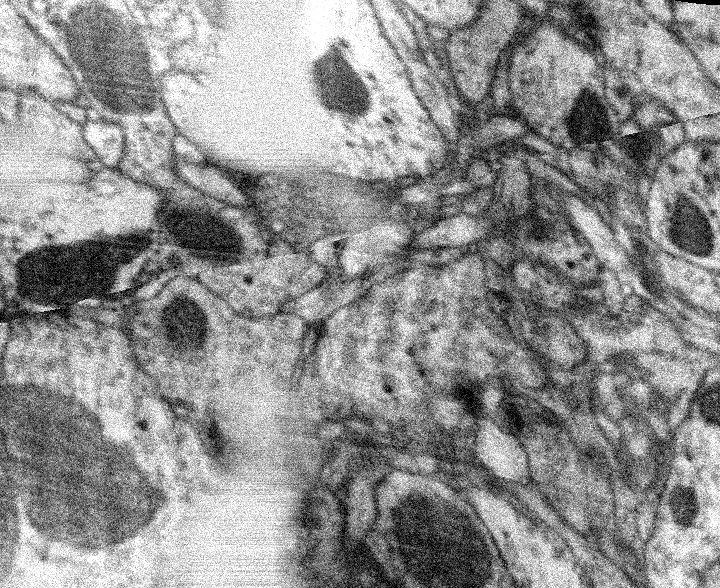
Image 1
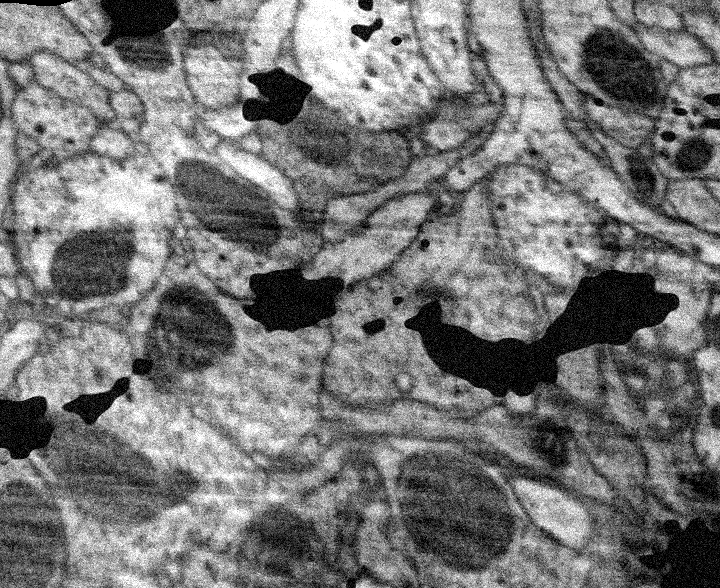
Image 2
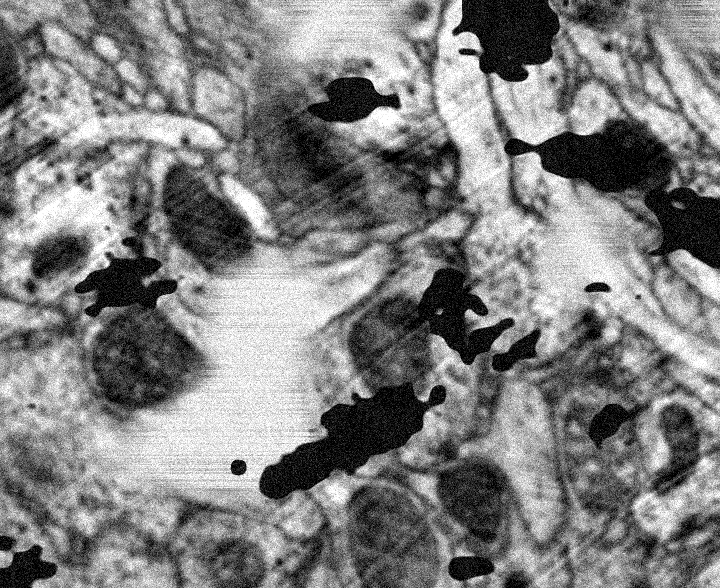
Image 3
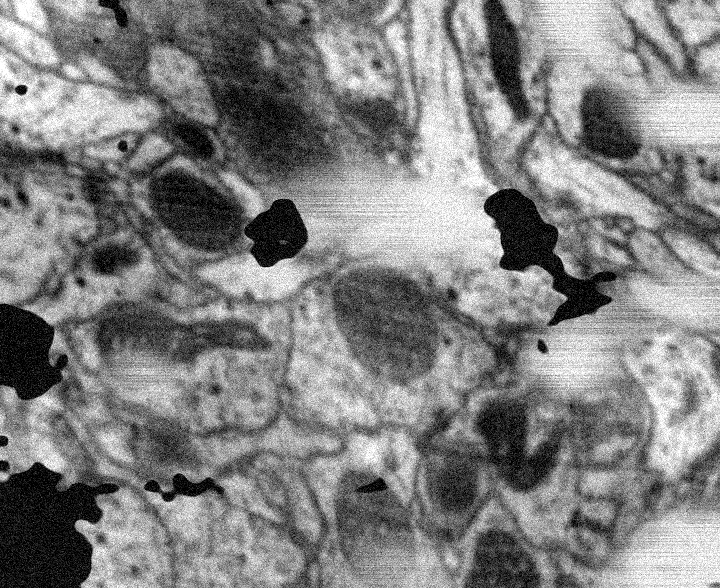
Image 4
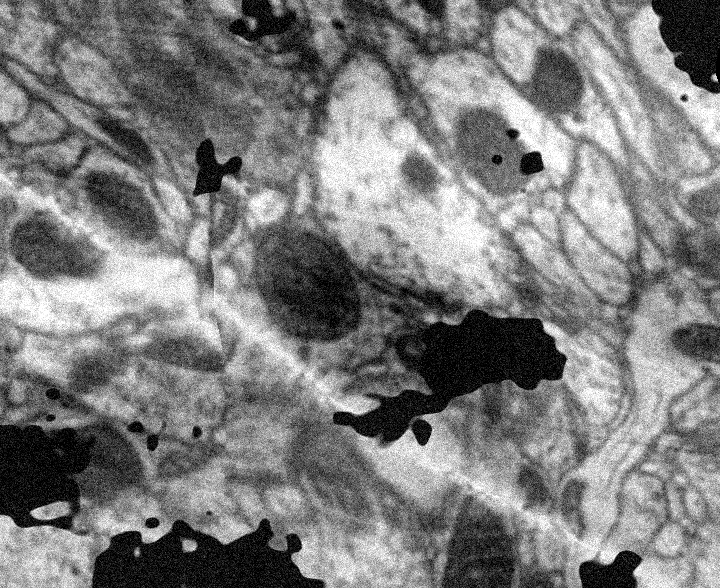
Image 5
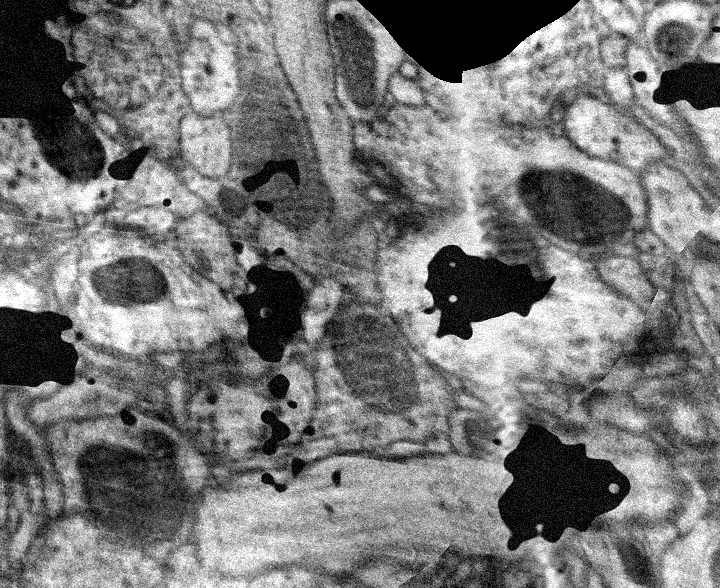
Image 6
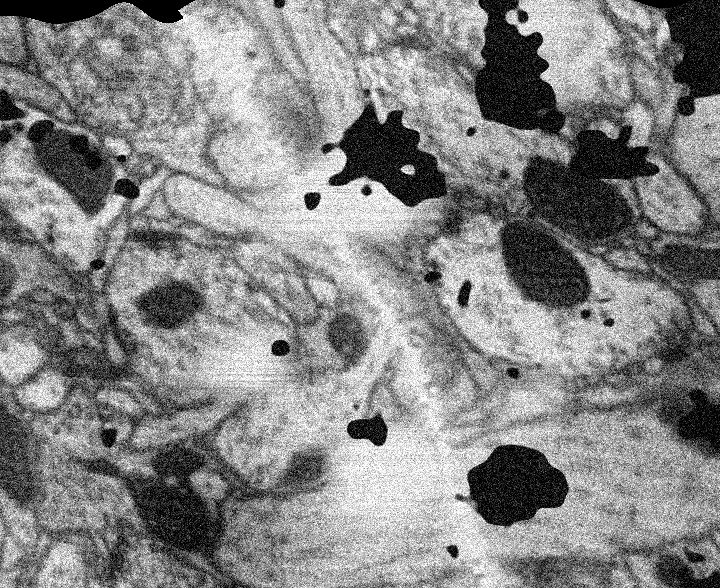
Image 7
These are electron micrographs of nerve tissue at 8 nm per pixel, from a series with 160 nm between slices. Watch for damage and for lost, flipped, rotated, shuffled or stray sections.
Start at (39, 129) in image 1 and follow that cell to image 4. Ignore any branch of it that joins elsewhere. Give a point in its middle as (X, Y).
(40, 51)

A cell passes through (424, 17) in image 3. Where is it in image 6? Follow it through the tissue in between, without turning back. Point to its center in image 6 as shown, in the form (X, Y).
(368, 47)

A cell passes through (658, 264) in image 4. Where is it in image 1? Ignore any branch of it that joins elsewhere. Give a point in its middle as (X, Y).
(696, 283)

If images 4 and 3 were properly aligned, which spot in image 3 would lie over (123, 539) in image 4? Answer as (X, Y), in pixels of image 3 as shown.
(119, 562)

